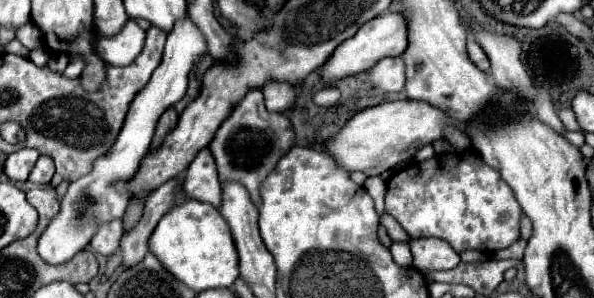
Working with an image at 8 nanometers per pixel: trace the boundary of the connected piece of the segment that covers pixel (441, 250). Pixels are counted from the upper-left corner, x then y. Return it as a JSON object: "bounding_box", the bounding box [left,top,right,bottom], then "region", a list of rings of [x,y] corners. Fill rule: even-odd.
{"bounding_box":[409,238,461,274],"region":[[[411,238],[409,246],[413,254],[413,268],[423,274],[431,270],[451,270],[461,262],[459,254],[439,238]]]}

